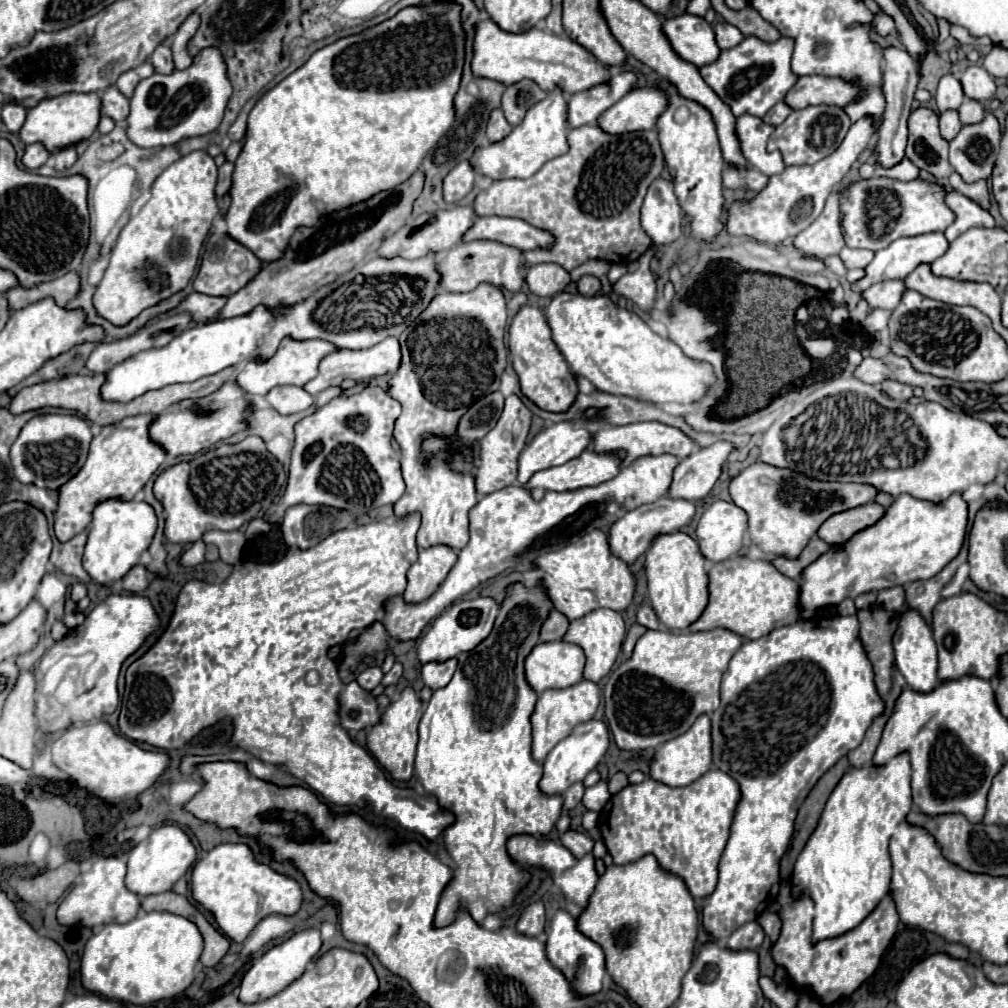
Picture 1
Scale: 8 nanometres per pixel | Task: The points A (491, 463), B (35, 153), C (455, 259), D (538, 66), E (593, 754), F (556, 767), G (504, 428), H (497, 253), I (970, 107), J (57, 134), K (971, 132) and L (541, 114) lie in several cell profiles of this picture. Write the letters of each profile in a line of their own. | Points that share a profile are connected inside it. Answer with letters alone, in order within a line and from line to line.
A G
B
C H
D
E F
I
J
K
L

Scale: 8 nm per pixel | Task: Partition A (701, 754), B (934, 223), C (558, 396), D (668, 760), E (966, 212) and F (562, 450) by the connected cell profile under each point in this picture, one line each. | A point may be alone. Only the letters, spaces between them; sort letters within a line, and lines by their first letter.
A D
B
C
E
F

